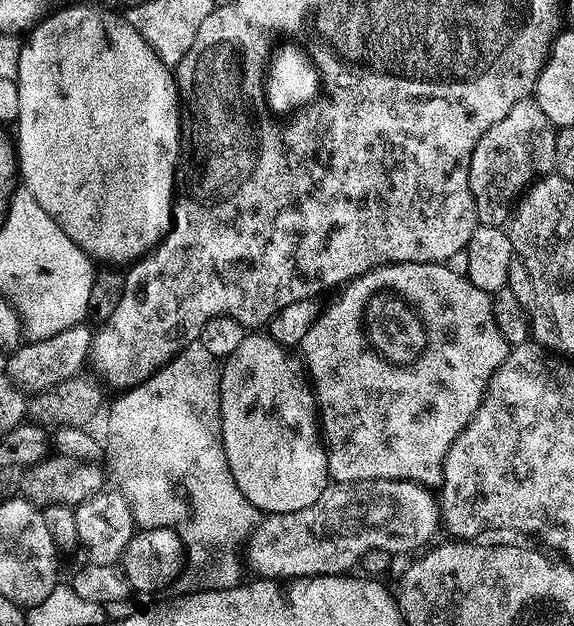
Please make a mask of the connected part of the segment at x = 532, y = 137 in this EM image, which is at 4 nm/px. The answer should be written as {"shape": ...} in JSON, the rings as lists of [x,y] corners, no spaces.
{"shape":[[[529,96],[516,102],[508,114],[480,138],[469,164],[469,189],[472,190],[479,225],[503,227],[526,188],[555,171],[557,133],[538,101]]]}

